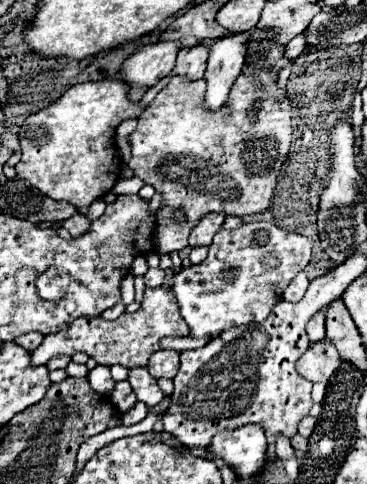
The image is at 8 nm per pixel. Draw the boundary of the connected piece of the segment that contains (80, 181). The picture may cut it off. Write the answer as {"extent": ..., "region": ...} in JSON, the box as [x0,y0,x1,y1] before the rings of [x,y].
{"extent":[16,80,144,214],"region":[[[98,80],[76,84],[68,92],[64,92],[54,104],[28,116],[20,134],[22,160],[16,164],[16,172],[20,178],[28,180],[34,188],[44,192],[52,200],[66,200],[72,206],[76,206],[78,212],[88,214],[90,204],[106,196],[120,178],[120,158],[116,160],[114,148],[116,128],[128,118],[140,118],[142,112],[144,106],[128,98],[128,84],[122,80]]]}

